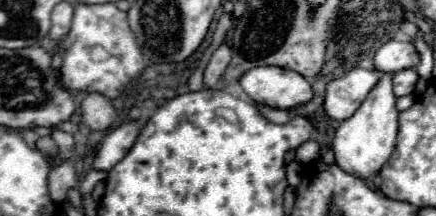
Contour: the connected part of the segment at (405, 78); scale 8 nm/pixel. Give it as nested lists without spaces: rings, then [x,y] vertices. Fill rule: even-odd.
[[[411,68],[395,72],[393,74],[393,92],[395,92],[395,96],[413,94],[417,80],[419,80],[419,74],[415,70],[411,70]]]

